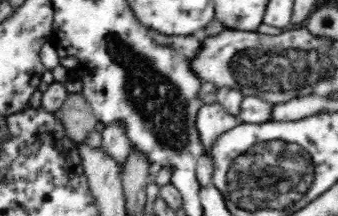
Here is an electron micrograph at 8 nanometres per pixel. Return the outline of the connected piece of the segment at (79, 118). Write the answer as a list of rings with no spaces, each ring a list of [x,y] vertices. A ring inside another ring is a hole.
[[[70,93],[65,99],[58,118],[65,134],[76,143],[83,142],[94,130],[96,117],[90,102],[81,93]]]

